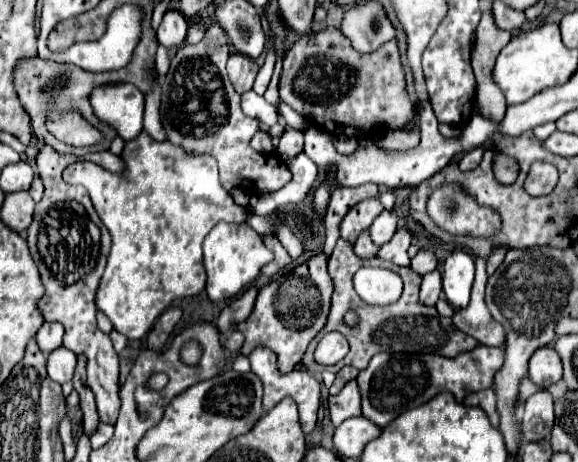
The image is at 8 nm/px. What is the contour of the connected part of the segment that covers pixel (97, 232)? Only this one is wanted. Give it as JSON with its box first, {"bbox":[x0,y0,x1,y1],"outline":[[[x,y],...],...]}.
{"bbox":[28,148,120,424],"outline":[[[52,148],[40,150],[38,154],[38,174],[44,182],[44,198],[42,202],[36,206],[34,212],[34,220],[28,228],[28,248],[32,254],[32,260],[36,262],[46,294],[44,298],[38,302],[38,308],[42,310],[44,318],[56,320],[64,326],[64,346],[70,348],[72,352],[76,352],[78,356],[84,354],[86,358],[86,384],[88,388],[94,392],[96,398],[96,408],[98,408],[98,416],[100,422],[106,424],[114,424],[118,418],[118,410],[120,410],[120,370],[118,370],[118,354],[112,348],[112,342],[108,338],[108,334],[104,334],[98,326],[96,326],[96,290],[98,290],[98,282],[104,274],[106,268],[106,258],[110,254],[110,234],[104,228],[102,220],[98,218],[88,192],[82,186],[72,186],[66,184],[62,180],[62,170],[70,164],[76,162],[78,156],[70,156],[70,154],[60,154]]]}

